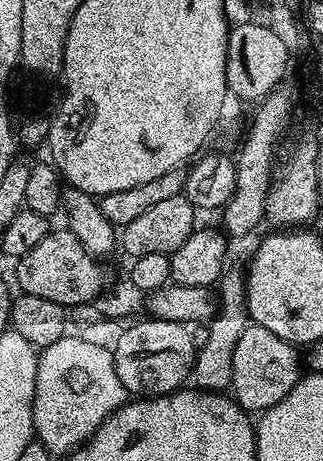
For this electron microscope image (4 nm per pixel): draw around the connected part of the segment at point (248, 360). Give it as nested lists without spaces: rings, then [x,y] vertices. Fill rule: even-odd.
[[[247,325],[244,336],[240,336],[236,352],[232,355],[230,390],[234,401],[247,412],[261,412],[280,404],[280,400],[292,392],[304,374],[303,359],[301,362],[294,350],[297,350],[295,343],[286,342],[280,336],[268,332],[268,328]]]

